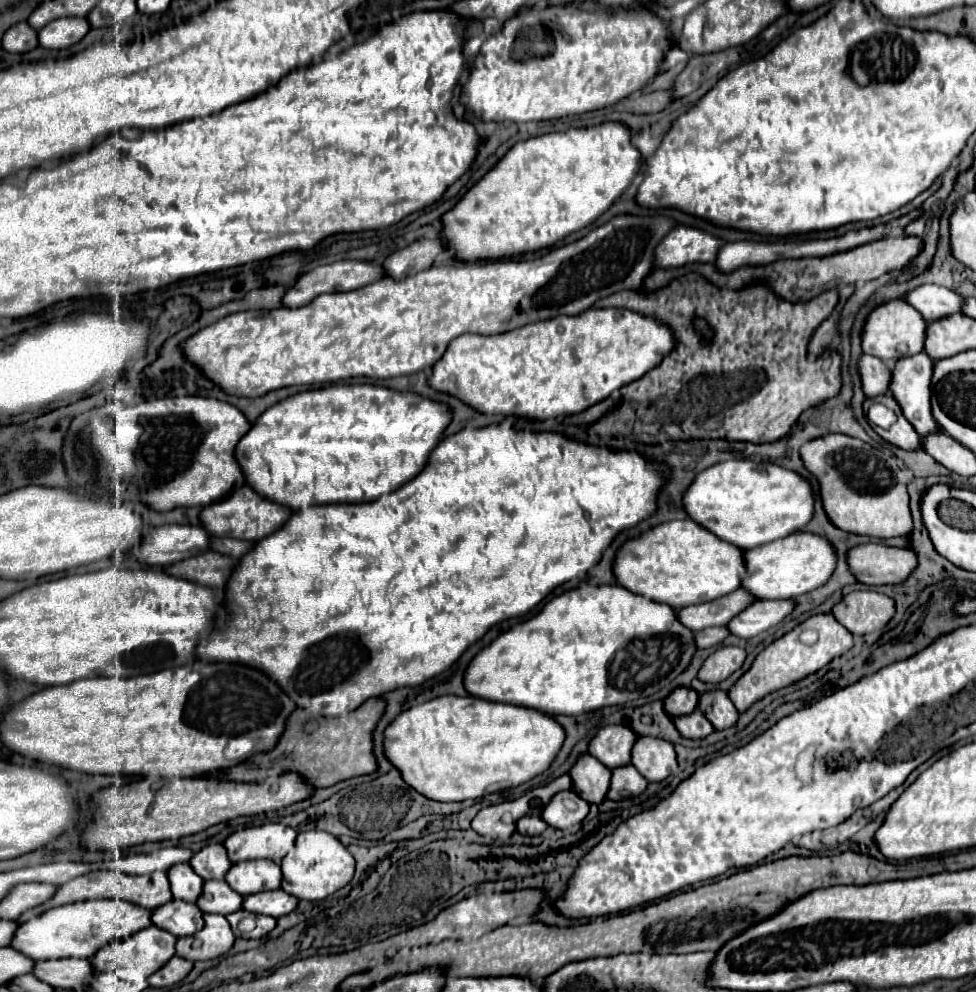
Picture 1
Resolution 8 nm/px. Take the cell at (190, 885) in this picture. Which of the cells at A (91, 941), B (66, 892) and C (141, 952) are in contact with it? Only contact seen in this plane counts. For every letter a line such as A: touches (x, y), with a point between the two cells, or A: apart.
A: apart
B: touches (170, 887)
C: apart

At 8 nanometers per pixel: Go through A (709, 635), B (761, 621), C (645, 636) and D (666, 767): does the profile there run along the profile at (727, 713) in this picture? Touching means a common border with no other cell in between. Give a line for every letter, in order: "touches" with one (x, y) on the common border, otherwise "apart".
A: apart
B: apart
C: apart
D: apart

